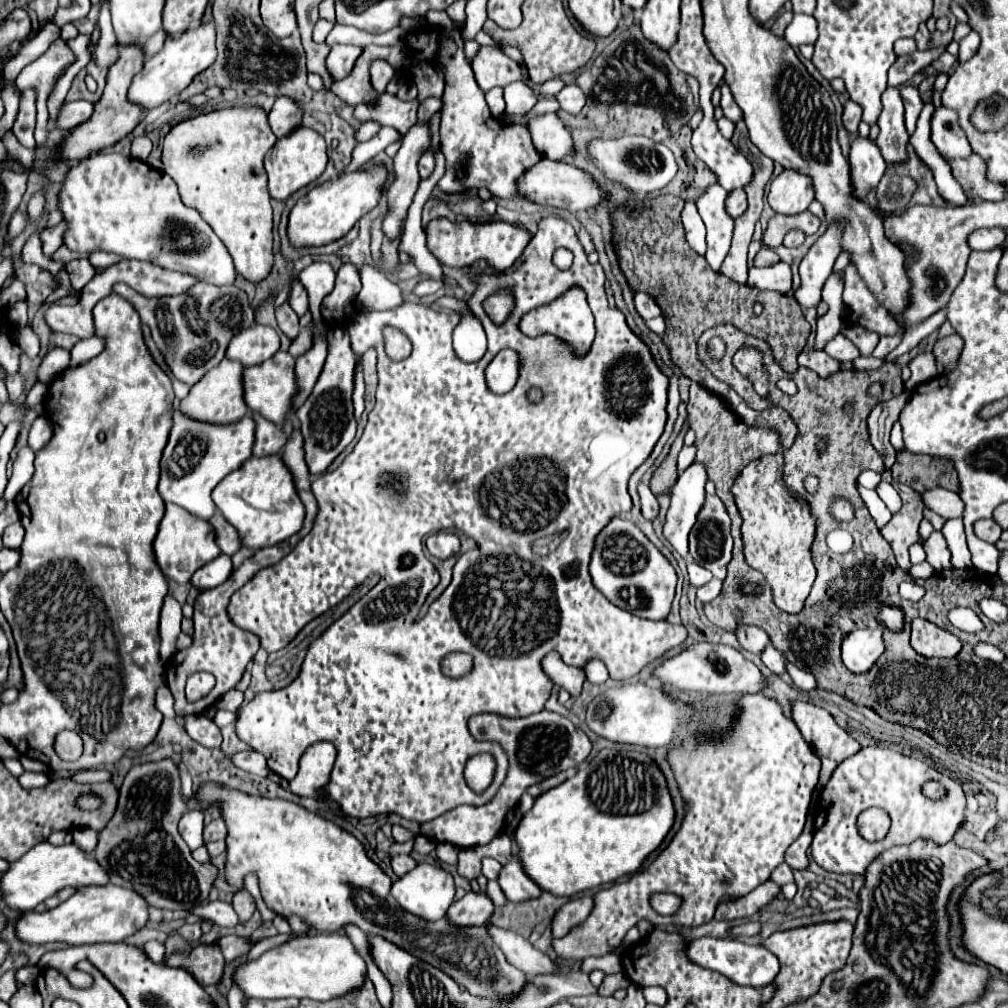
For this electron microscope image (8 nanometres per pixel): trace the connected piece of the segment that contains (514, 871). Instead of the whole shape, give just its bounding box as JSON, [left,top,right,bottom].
[499,829,543,903]

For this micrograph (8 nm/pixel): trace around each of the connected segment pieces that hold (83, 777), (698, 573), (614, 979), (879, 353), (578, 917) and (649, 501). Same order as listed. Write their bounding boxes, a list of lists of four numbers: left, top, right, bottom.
[[75,769,111,783],[687,563,713,587],[599,973,627,997],[873,331,903,359],[553,895,593,937],[637,483,659,519]]

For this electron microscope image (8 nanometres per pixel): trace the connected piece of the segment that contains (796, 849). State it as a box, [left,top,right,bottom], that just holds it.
[785,816,813,870]

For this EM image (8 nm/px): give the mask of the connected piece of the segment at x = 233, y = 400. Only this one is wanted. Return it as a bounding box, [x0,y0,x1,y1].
[179,359,249,423]

